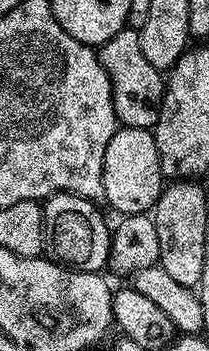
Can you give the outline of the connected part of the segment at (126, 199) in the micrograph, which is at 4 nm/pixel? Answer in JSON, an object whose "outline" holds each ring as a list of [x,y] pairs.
{"outline":[[[116,127],[109,146],[105,146],[103,185],[106,203],[112,204],[120,217],[141,216],[154,209],[165,187],[165,177],[152,129]]]}

